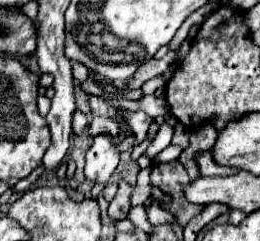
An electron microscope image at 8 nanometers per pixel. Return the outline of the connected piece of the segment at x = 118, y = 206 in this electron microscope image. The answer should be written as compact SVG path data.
M125 179L119 181L119 191L117 191L115 199L109 203L109 217L111 217L113 223L127 217L127 213L129 213L129 209L131 209L131 205L129 205L131 191L133 191L133 187L131 187Z

